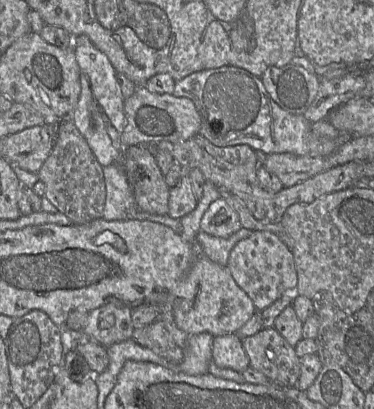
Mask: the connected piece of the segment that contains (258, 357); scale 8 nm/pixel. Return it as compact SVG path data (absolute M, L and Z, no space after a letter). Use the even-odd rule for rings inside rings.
M274 327L262 328L241 341L249 358L250 367L279 386L297 385L301 360L296 355L295 349Z

